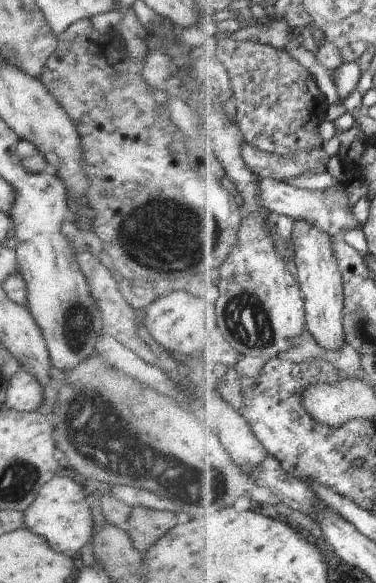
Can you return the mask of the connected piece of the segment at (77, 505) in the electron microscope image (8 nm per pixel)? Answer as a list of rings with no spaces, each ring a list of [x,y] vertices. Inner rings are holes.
[[[56,474],[40,488],[37,498],[23,511],[24,527],[37,536],[46,538],[54,551],[72,555],[78,553],[79,549],[91,541],[95,527],[88,496],[84,493],[84,487],[75,480]]]

